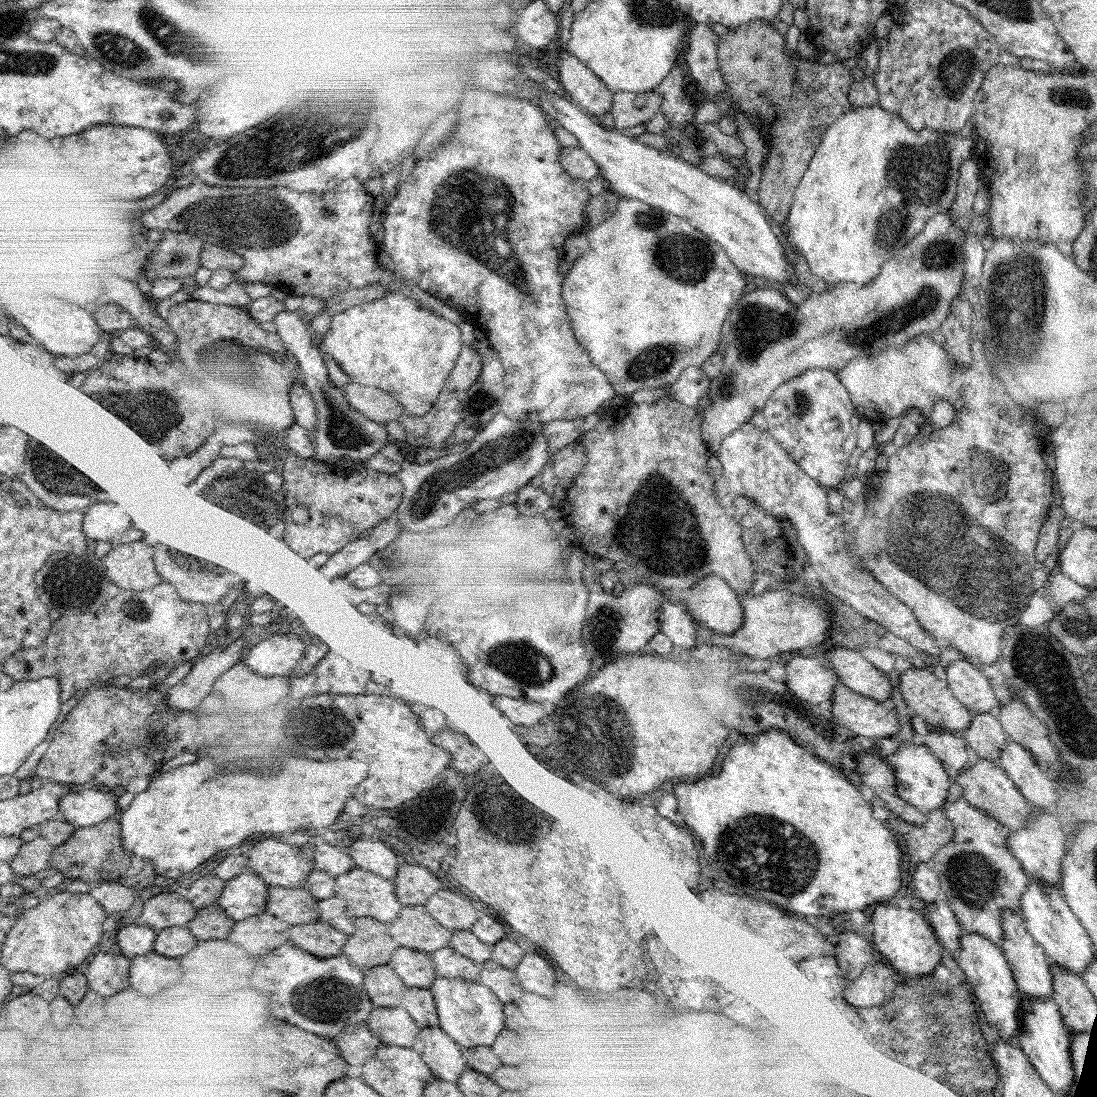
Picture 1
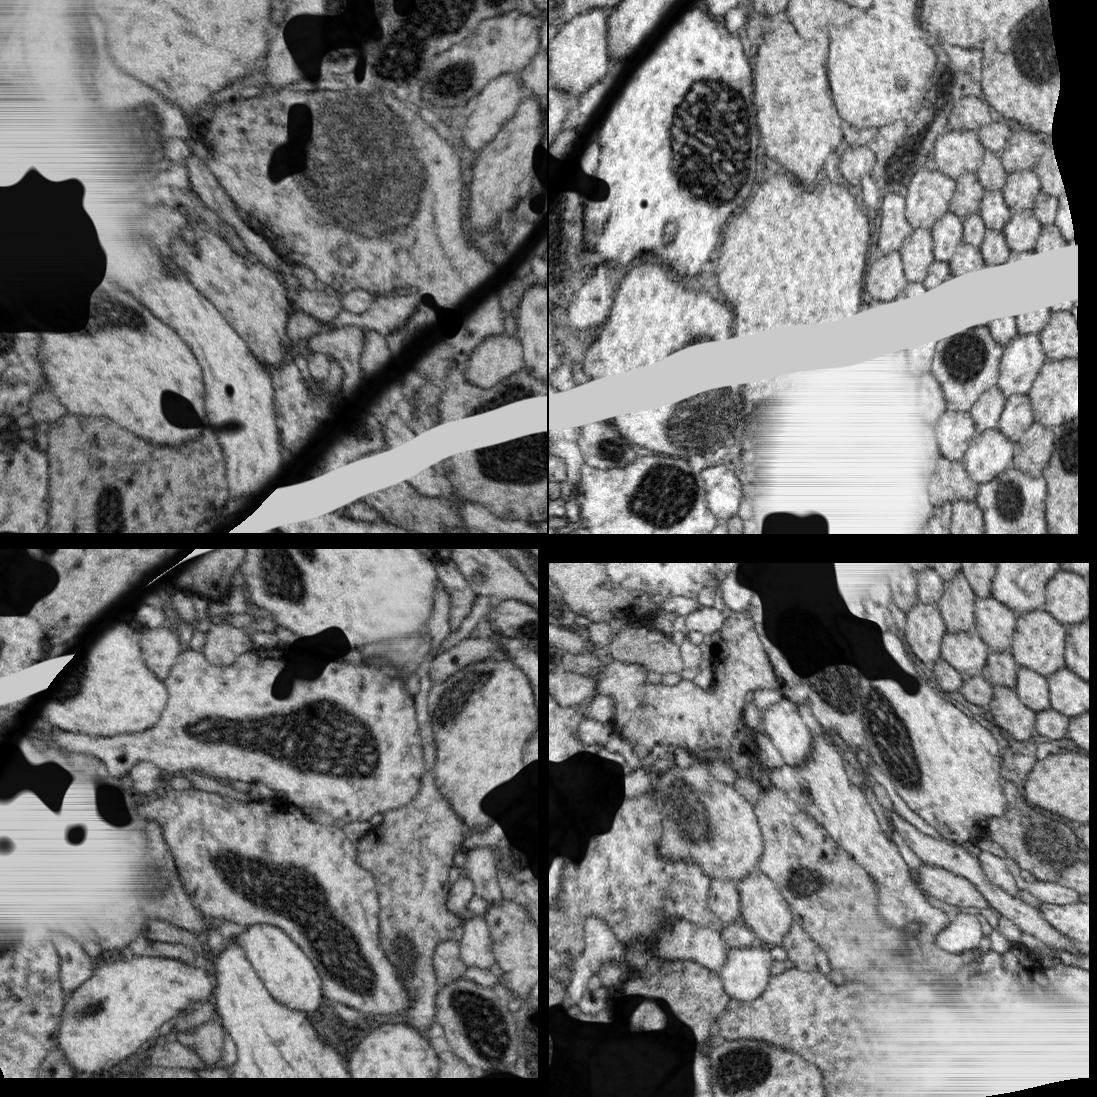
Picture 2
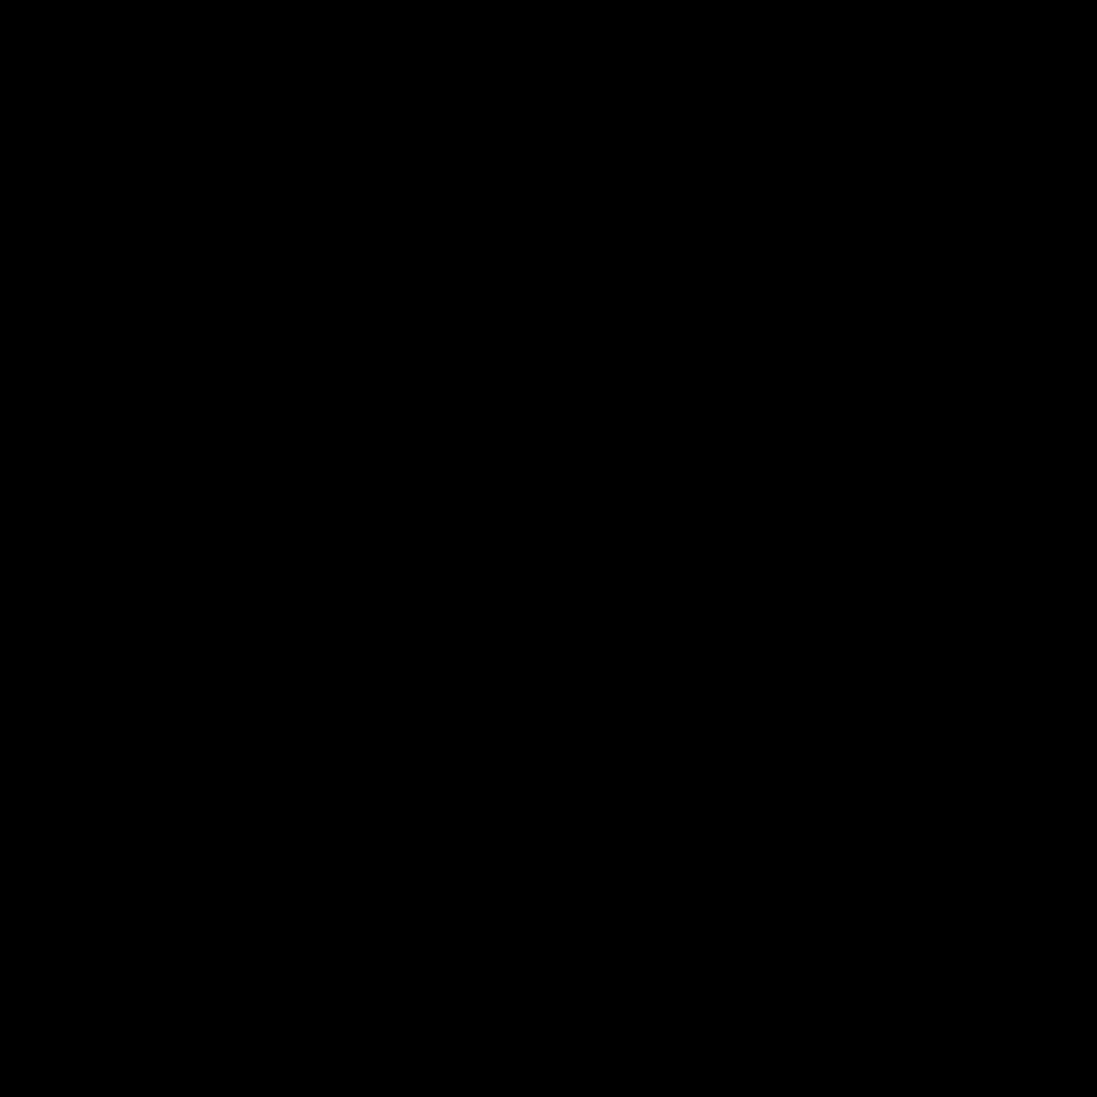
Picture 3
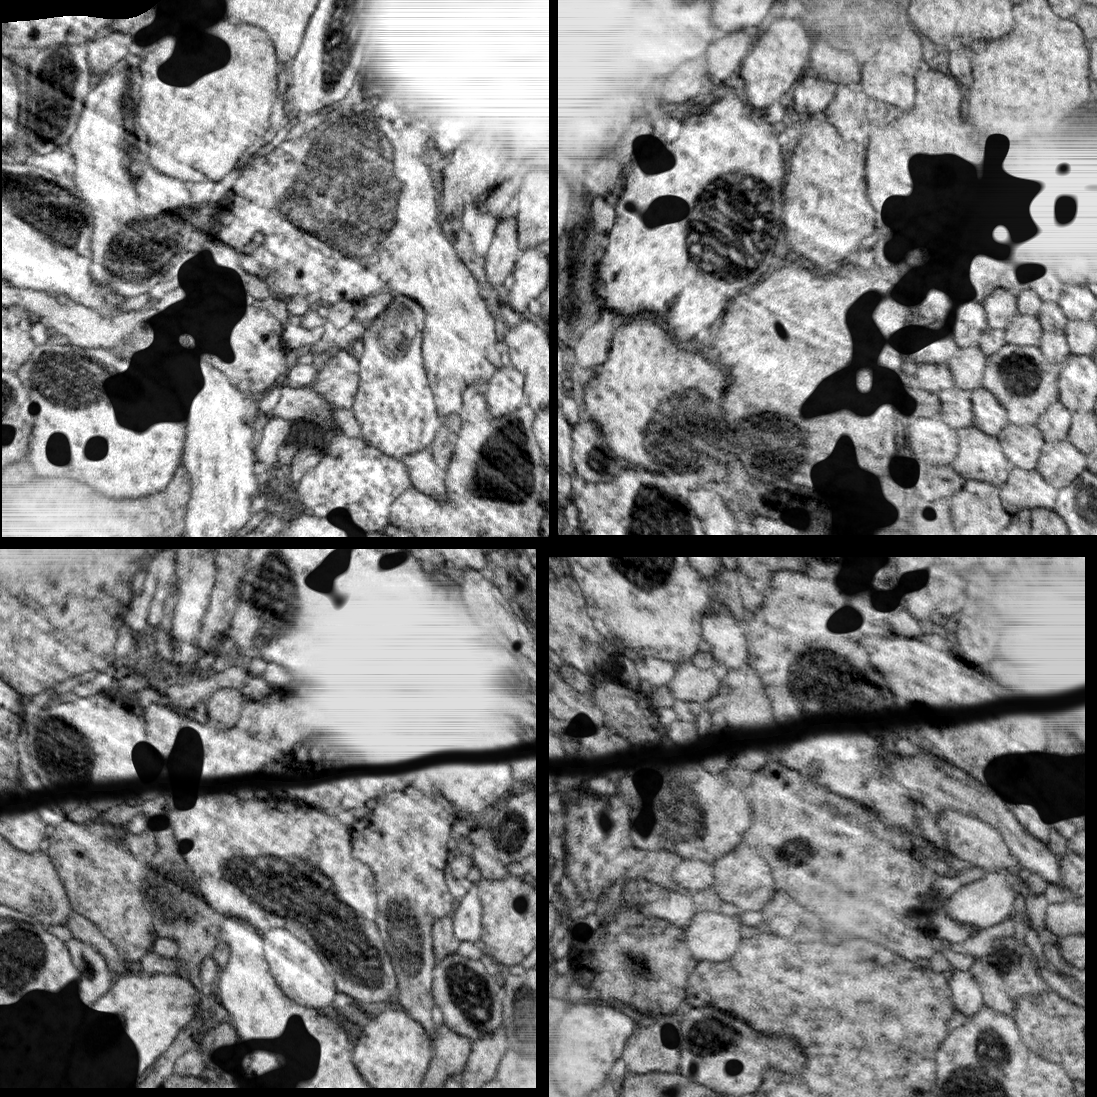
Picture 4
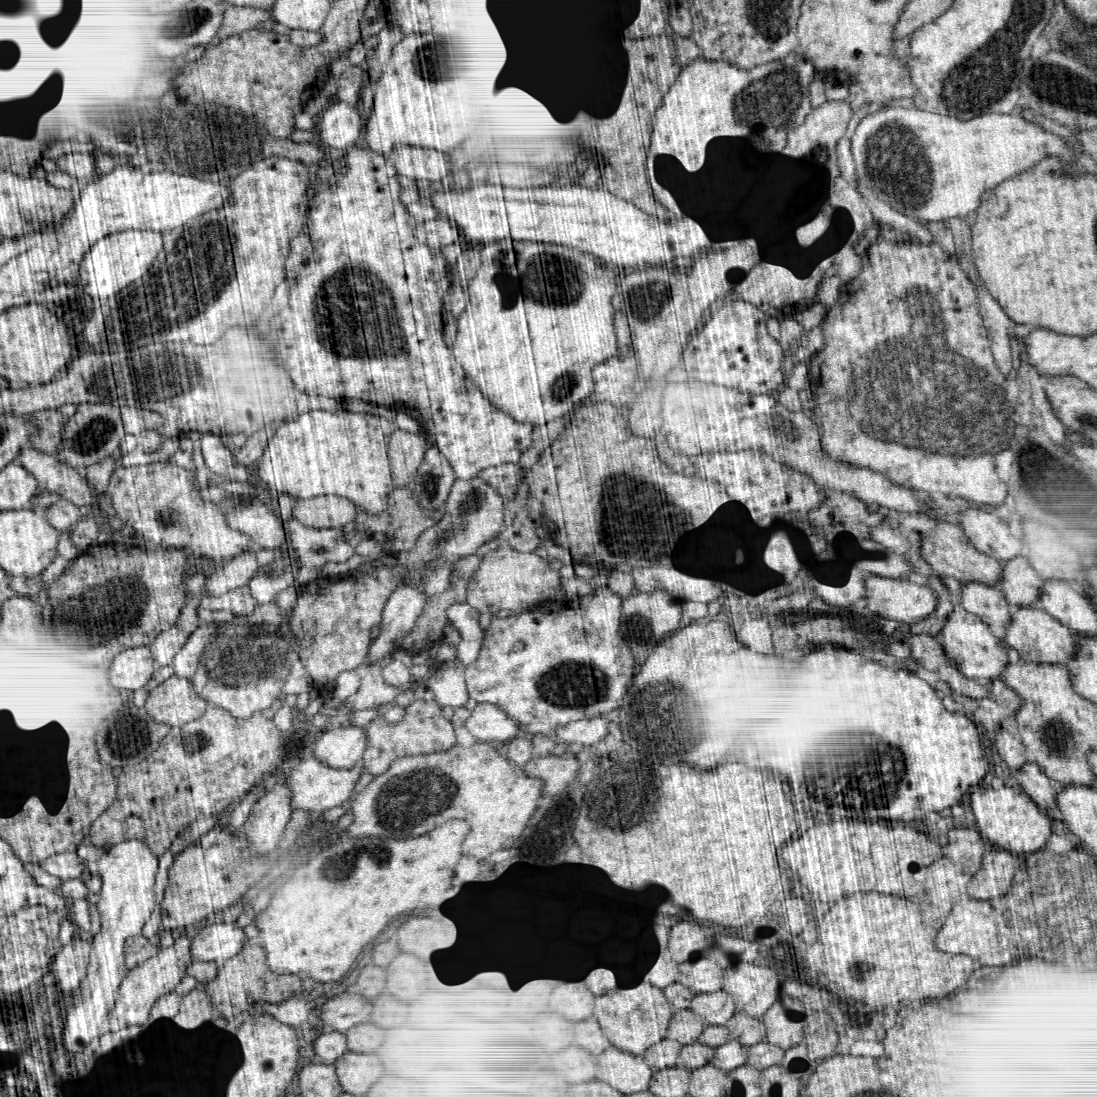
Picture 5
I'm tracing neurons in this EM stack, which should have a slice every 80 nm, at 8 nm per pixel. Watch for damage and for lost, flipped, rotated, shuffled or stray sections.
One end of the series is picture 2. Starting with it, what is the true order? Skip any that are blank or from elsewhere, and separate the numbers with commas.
2, 4, 5, 1

